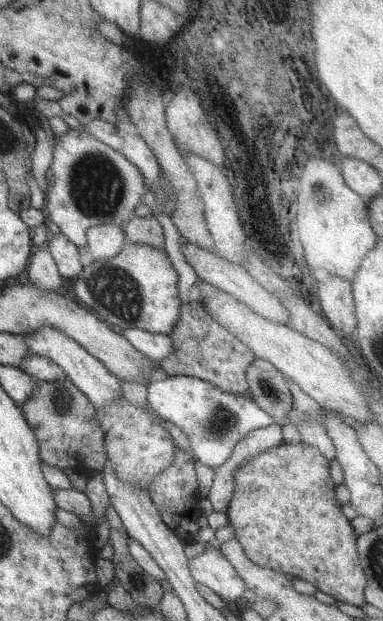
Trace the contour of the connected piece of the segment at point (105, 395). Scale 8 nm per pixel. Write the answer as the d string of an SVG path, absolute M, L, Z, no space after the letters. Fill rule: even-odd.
M40 327L40 331L26 334L24 341L28 345L30 354L36 354L52 360L59 365L68 376L68 379L92 402L95 409L100 411L106 403L114 403L114 399L120 399L121 387L118 379L108 371L108 368L96 356L90 355L80 343L58 329L52 327Z

